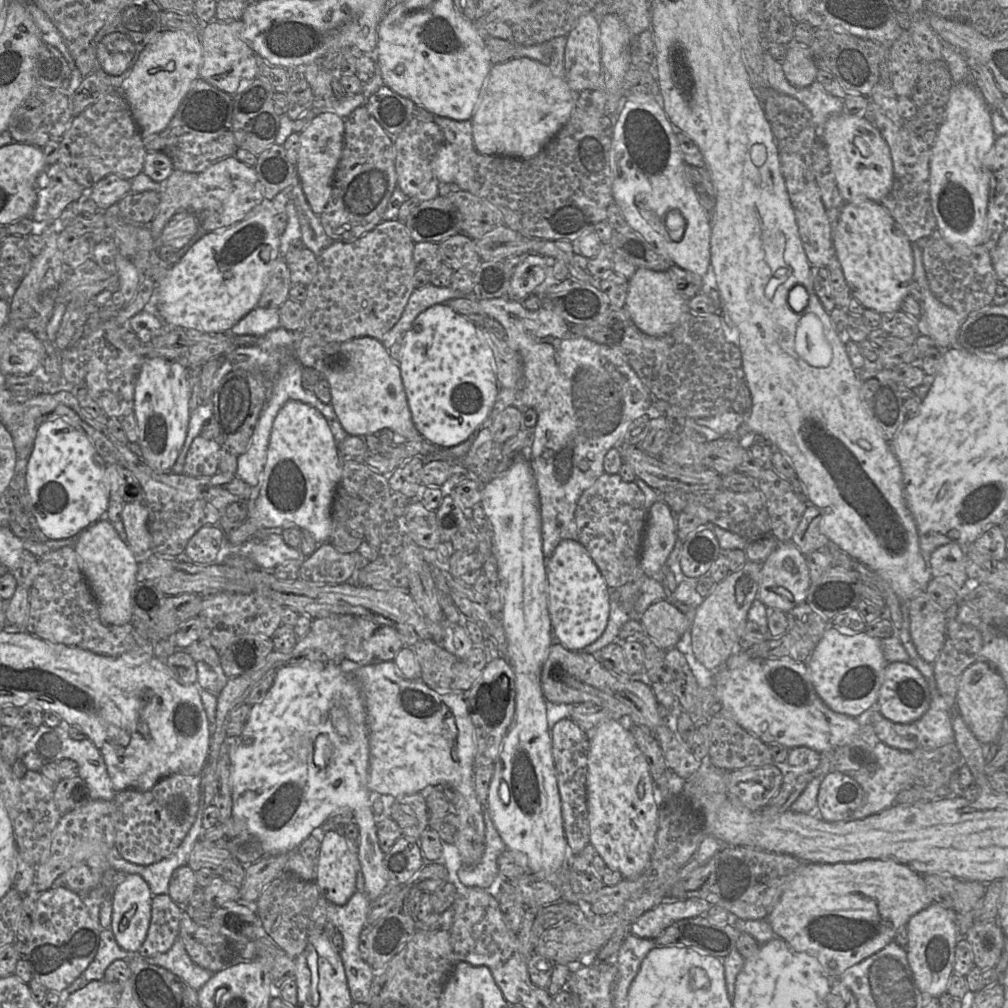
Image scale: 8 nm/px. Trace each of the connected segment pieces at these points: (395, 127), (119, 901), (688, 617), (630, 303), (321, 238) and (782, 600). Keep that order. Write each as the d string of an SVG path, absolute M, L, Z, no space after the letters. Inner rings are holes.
M384 84L367 99L365 106L383 129L395 137L414 118L416 105Z
M127 874L112 891L111 930L117 943L129 953L138 953L151 922L152 894L138 874Z
M666 600L651 604L641 616L646 634L660 648L675 648L683 635L690 631L696 610L681 611Z
M637 268L629 279L624 309L642 332L659 337L670 333L679 324L682 316L688 311L688 301L677 292L667 270Z
M297 174L292 187L279 192L271 200L272 215L284 212L289 201L295 205L297 210L302 242L318 257L324 249L333 243L333 240L325 233L319 216L311 209Z
M792 541L780 542L762 564L757 598L768 609L778 609L787 613L797 605L806 602L810 584L810 572L805 556Z

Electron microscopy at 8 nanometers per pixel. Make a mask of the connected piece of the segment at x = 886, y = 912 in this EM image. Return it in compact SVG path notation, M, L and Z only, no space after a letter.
M890 857L834 864L805 863L788 879L766 920L777 937L794 950L818 960L833 981L850 967L894 941L898 928L906 925L913 915L932 903L923 875Z

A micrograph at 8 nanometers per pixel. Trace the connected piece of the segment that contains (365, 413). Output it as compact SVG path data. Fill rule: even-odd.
M356 337L342 342L338 357L320 372L328 381L331 392L330 405L337 420L348 435L365 436L376 434L382 429L391 429L401 440L421 440L423 437L415 428L407 403L399 365L390 357L381 341L369 337Z

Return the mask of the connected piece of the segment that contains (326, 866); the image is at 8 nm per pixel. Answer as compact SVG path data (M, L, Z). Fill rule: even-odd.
M325 830L320 841L314 883L328 902L345 905L356 891L357 854L349 849L344 833Z

